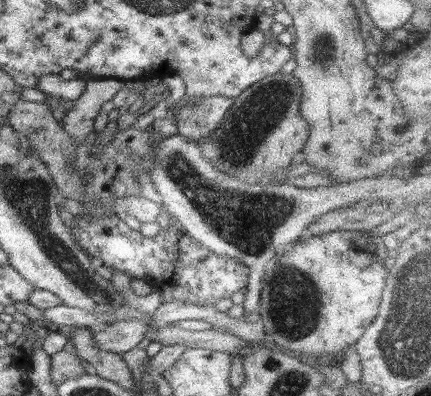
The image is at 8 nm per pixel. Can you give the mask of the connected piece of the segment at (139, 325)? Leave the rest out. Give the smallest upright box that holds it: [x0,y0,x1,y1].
[94,319,147,355]

